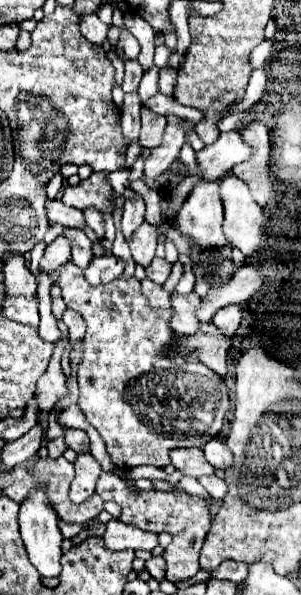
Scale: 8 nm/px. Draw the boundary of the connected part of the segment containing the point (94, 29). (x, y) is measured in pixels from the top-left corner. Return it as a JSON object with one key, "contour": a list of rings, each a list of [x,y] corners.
{"contour":[[[88,16],[88,20],[84,20],[84,24],[80,24],[80,30],[82,34],[92,42],[92,44],[100,44],[106,40],[106,34],[108,34],[108,28],[98,16]]]}

